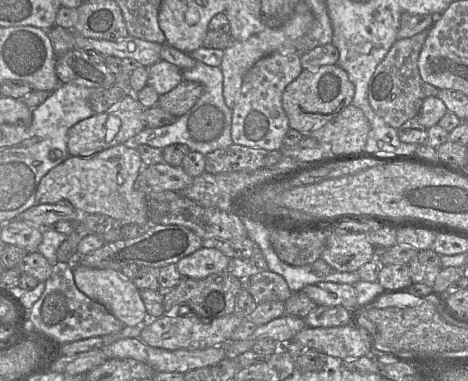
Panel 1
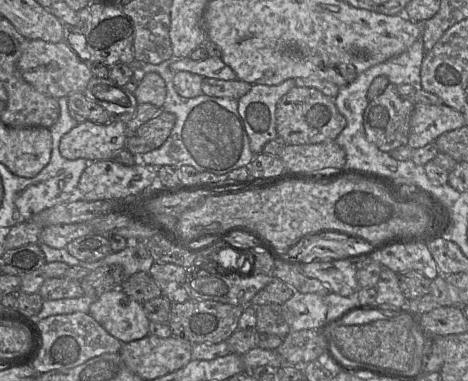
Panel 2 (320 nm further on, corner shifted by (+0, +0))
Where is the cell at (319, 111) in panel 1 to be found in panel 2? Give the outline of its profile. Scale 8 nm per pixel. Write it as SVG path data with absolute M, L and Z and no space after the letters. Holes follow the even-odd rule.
M312 87L291 88L277 103L276 130L286 145L318 144L335 140L346 126L334 99Z

